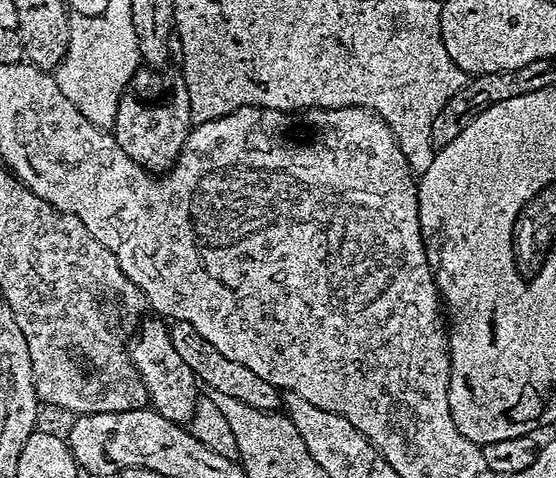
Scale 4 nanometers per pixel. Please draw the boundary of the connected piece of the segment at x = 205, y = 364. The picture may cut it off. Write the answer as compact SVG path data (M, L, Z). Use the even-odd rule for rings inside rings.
M177 320L171 325L170 331L174 350L178 350L182 362L190 366L197 381L205 389L213 388L221 394L227 394L229 398L238 398L238 402L246 402L246 406L254 406L263 412L276 412L281 407L282 393L279 388L270 386L266 378L258 378L254 370L225 358L215 346L210 346L210 342L206 342L206 338L202 338L202 334L198 334L198 330L194 330L194 326L190 326L190 322Z

